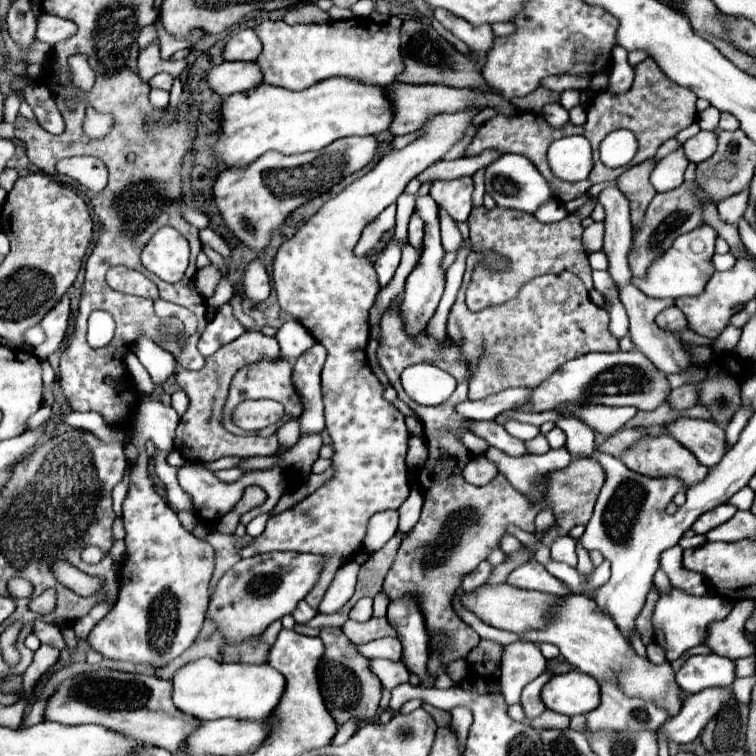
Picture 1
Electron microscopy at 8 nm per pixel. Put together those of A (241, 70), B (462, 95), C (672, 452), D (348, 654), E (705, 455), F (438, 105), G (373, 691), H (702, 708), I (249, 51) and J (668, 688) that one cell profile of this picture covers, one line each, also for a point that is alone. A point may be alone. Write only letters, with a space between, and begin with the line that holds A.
A
B F
C
D G
E
H
I
J

